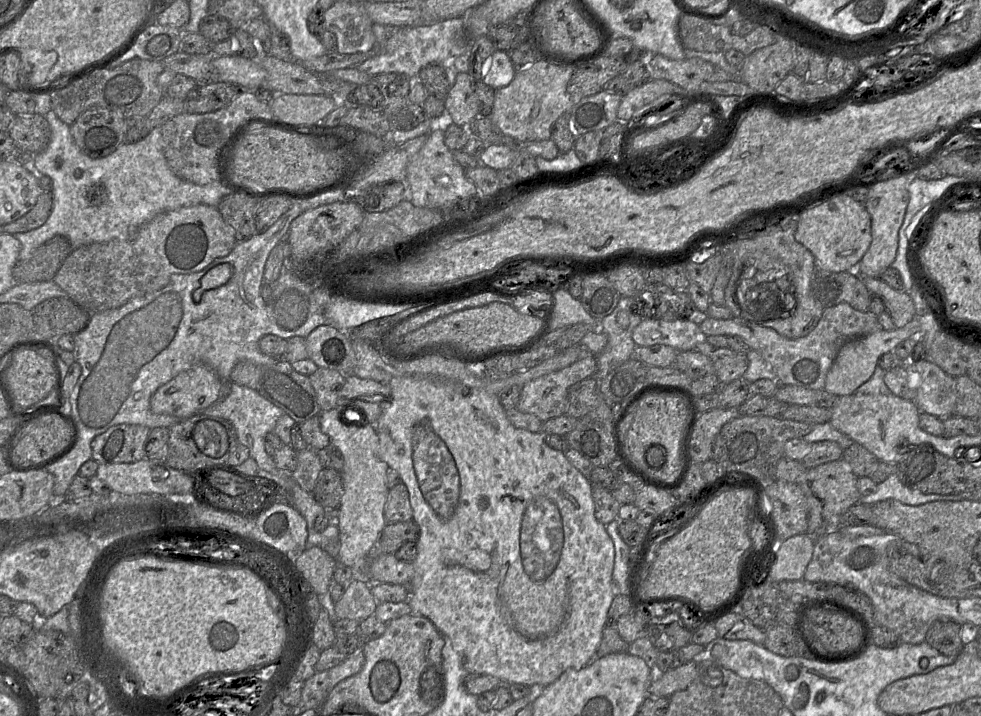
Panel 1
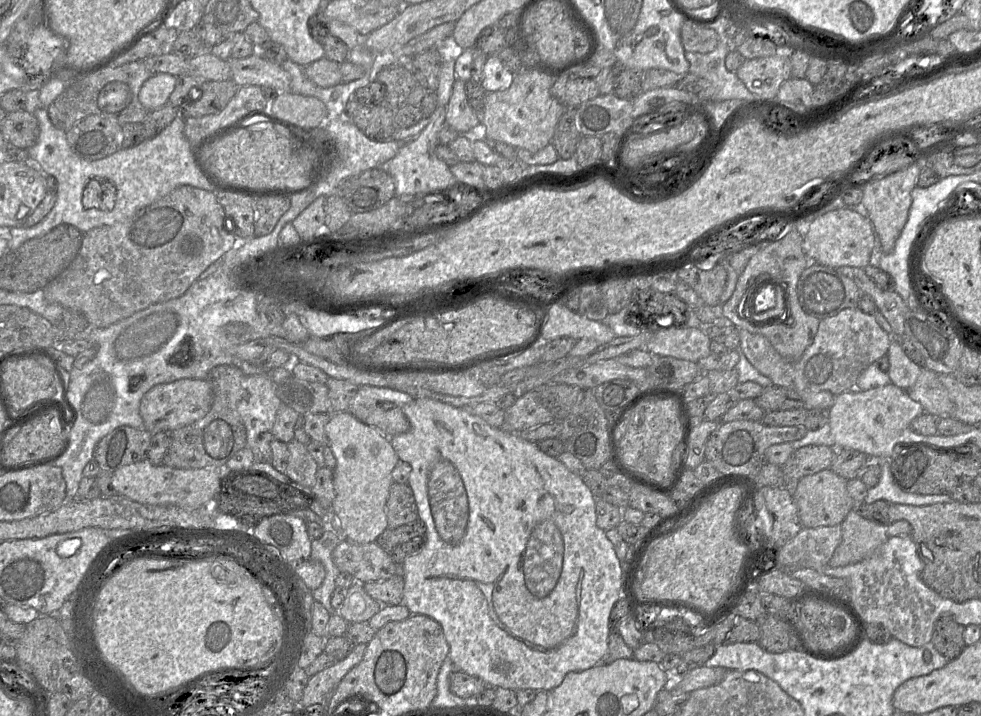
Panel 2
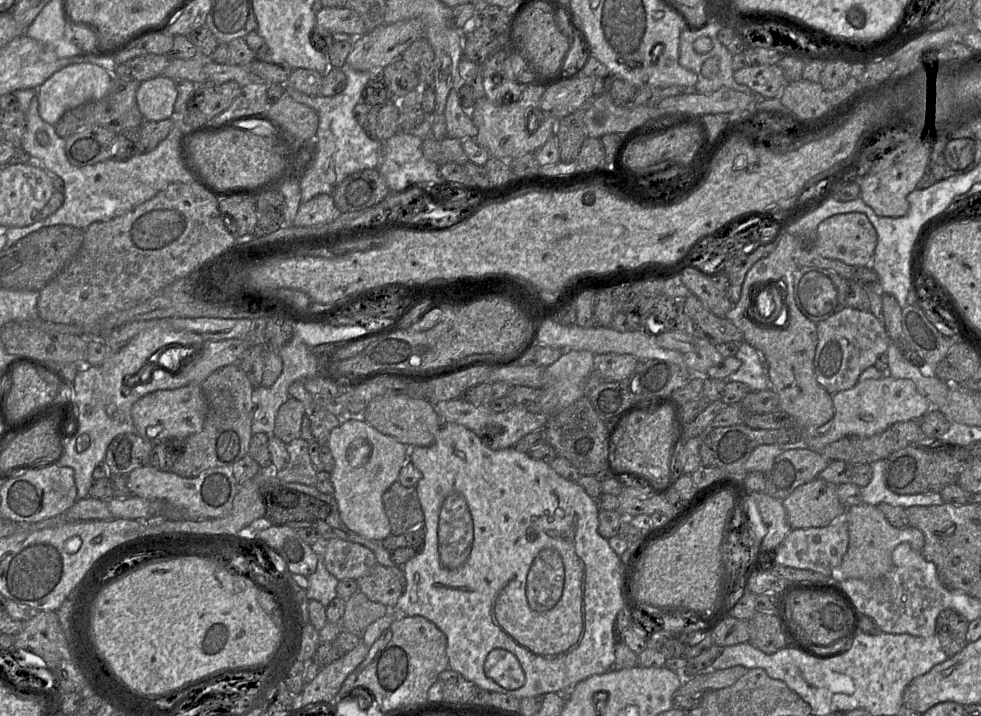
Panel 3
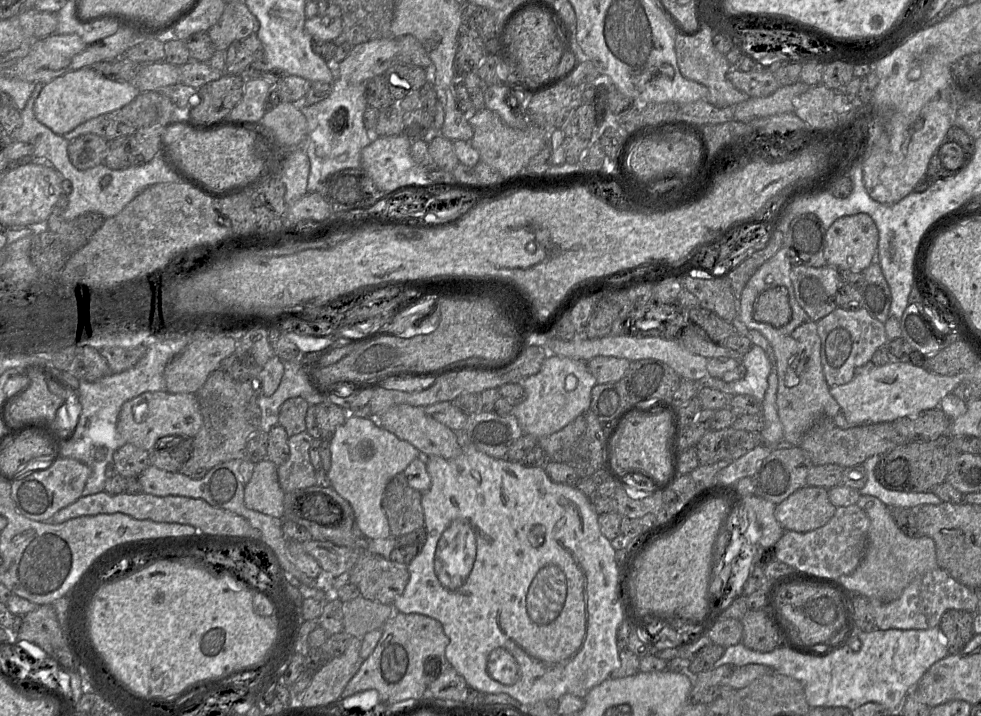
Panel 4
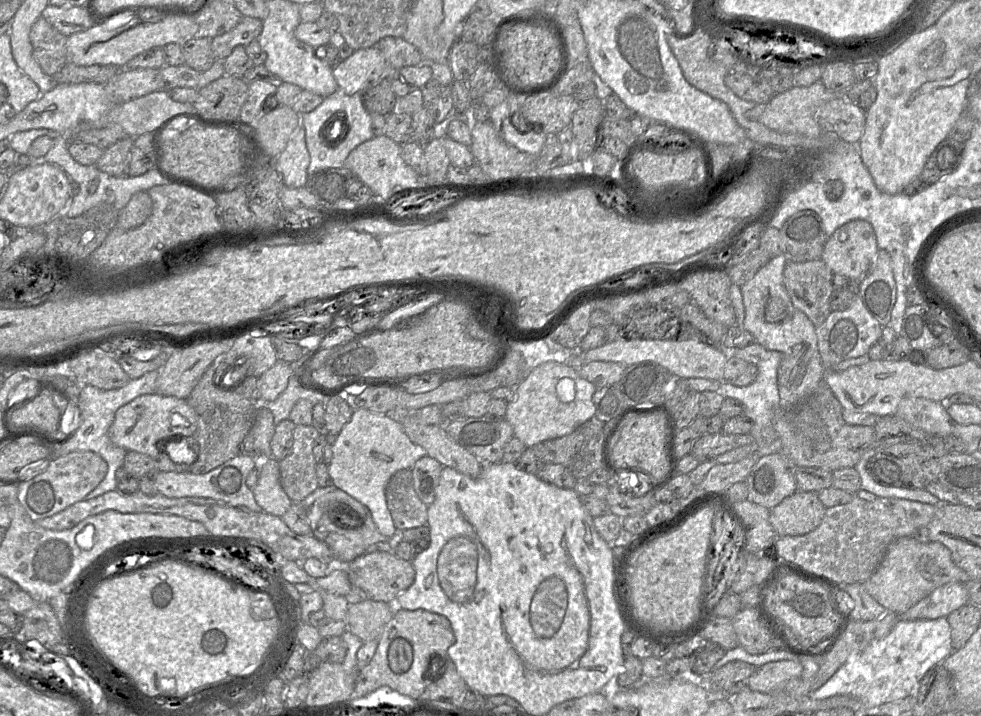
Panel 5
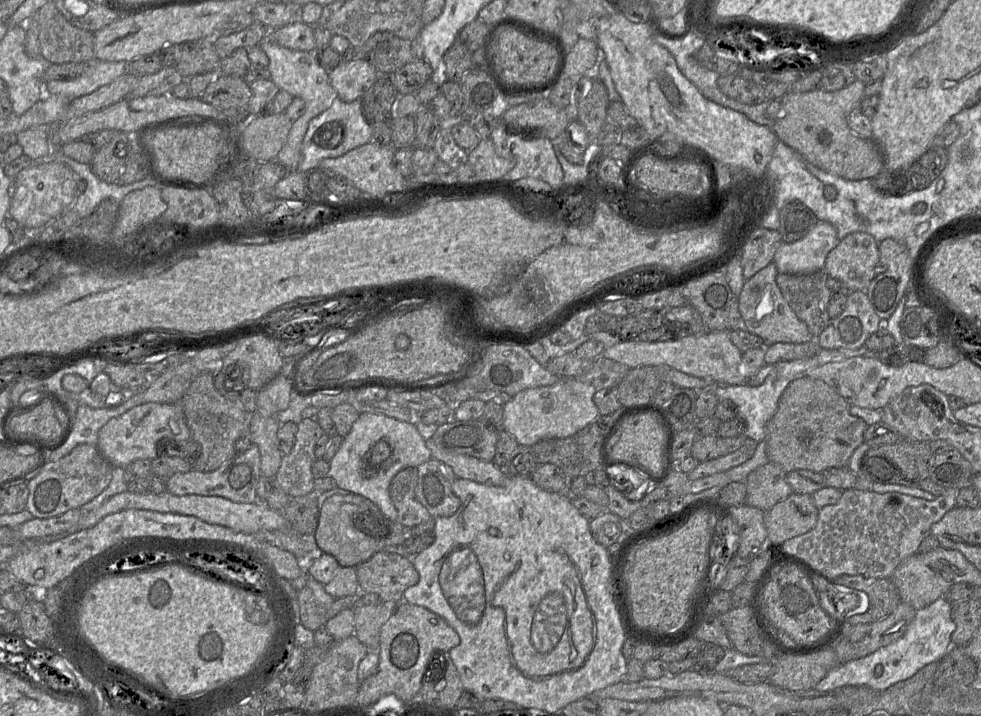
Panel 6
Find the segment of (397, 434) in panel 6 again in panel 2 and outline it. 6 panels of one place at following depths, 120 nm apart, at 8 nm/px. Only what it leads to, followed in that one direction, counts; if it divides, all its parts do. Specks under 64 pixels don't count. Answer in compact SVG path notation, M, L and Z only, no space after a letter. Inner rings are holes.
M349 411L333 413L325 426L325 432L328 445L336 458L336 466L333 469L335 499L331 506L331 521L344 539L356 543L377 542L378 537L388 528L386 502L390 487L394 483L392 471L400 461L390 437L377 428L360 421Z

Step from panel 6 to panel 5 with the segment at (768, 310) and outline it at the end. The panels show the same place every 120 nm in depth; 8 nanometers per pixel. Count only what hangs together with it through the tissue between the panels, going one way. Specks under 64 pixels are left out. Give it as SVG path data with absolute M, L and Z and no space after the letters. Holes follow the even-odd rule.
M785 254L777 255L741 286L745 308L743 328L754 337L756 343L766 350L775 350L781 353L781 362L777 373L781 409L793 408L810 396L824 382L826 374L818 350L816 327L801 310L793 305L786 290L783 272L787 262ZM770 297L779 297L783 300L787 307L787 316L784 320L770 322L766 319L766 305Z

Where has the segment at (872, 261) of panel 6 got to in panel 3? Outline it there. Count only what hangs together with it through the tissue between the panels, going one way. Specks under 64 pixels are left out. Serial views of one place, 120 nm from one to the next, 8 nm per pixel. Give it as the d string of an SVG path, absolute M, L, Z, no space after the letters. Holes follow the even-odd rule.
M863 213L836 214L824 219L817 227L818 253L823 257L839 260L854 267L865 267L871 264L877 243L876 229Z

